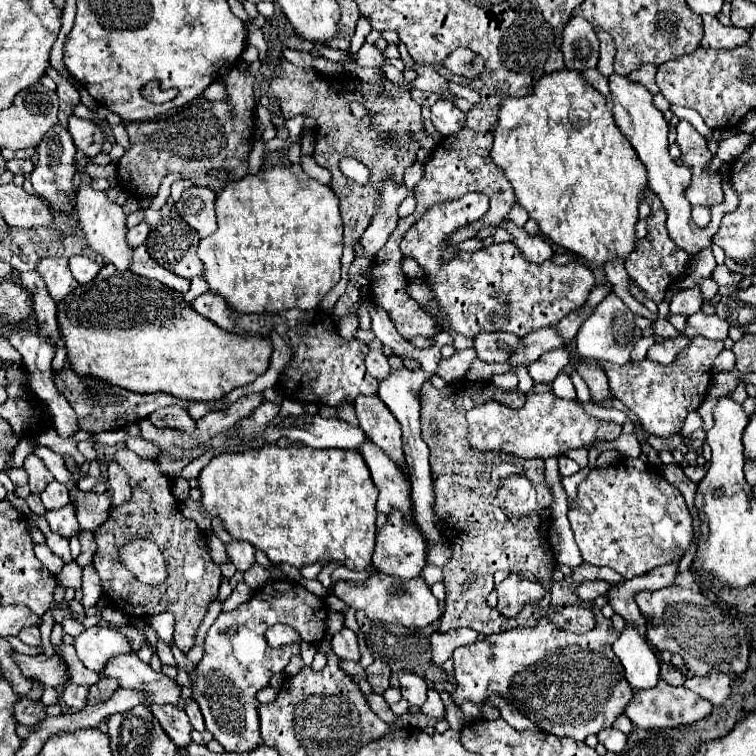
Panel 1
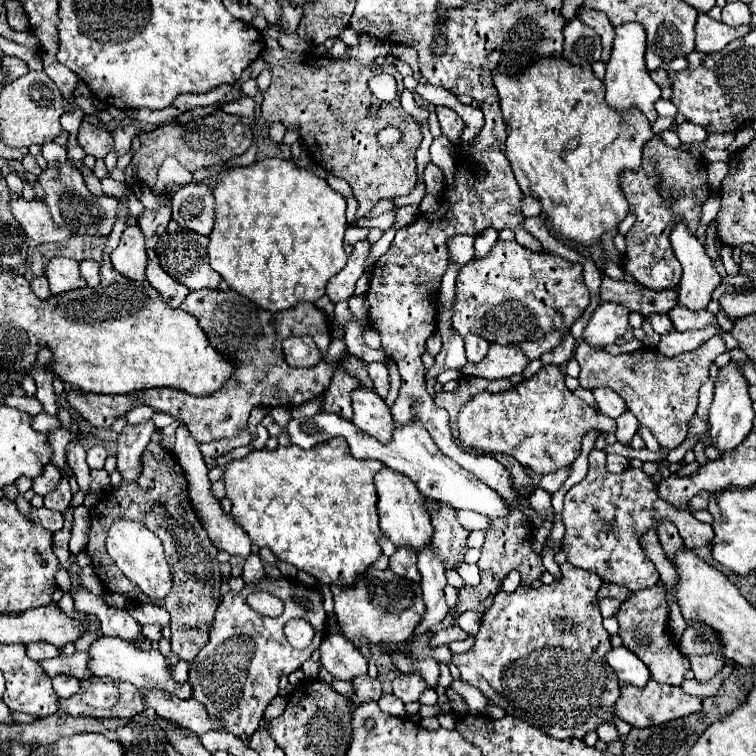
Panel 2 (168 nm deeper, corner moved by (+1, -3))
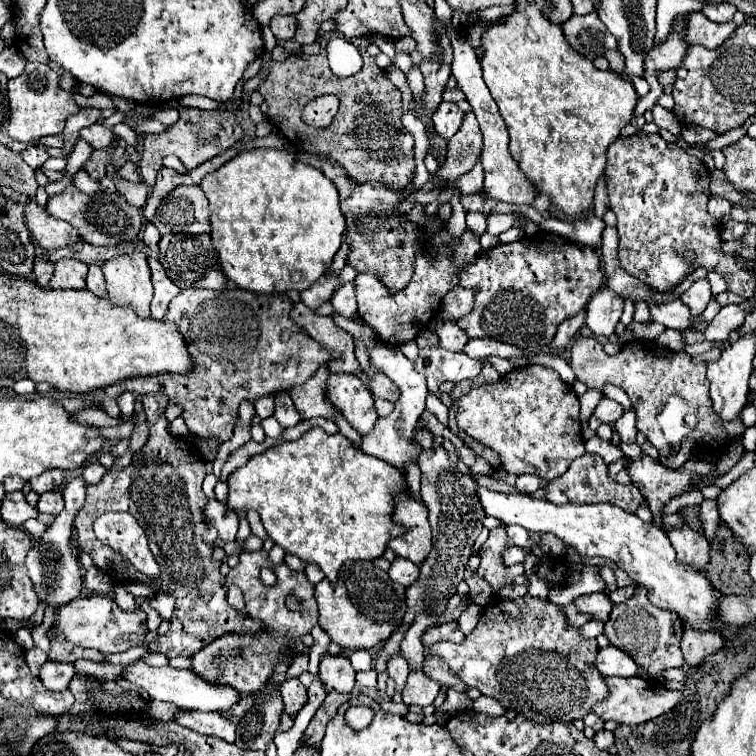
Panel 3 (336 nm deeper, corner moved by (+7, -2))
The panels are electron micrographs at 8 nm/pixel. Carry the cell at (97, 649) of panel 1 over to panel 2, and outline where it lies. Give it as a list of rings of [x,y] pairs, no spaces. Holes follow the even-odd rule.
[[[100,636],[88,650],[90,654],[90,670],[94,672],[94,676],[100,678],[112,678],[114,682],[130,682],[138,688],[156,688],[156,690],[166,690],[182,700],[192,698],[192,688],[190,682],[178,684],[172,676],[172,670],[166,662],[166,658],[158,652],[158,650],[138,650],[134,648],[128,640],[122,638],[108,638],[108,636]]]

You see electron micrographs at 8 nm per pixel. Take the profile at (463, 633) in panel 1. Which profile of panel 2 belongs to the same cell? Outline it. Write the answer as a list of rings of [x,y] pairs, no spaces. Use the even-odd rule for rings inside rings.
[[[454,624],[454,626],[446,628],[446,630],[440,630],[440,632],[432,634],[430,646],[436,648],[436,646],[442,646],[442,644],[450,644],[450,642],[454,642],[454,640],[466,640],[466,638],[468,638],[468,634],[466,634],[460,626]]]

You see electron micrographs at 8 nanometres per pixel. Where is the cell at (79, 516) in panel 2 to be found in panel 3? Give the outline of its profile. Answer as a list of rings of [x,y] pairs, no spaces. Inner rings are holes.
[[[32,518],[24,523],[23,529],[31,537],[33,537],[34,539],[38,539],[43,535],[43,533],[47,529],[47,526],[39,522],[37,519]]]

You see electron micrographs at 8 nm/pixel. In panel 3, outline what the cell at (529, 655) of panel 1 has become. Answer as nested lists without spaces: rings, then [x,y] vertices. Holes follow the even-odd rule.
[[[524,595],[516,599],[496,599],[486,605],[482,617],[472,633],[460,645],[440,641],[430,647],[430,655],[442,657],[448,667],[466,683],[474,685],[482,695],[500,701],[502,707],[524,715],[534,723],[572,723],[574,719],[584,719],[592,713],[592,707],[608,697],[608,687],[604,675],[596,669],[596,639],[586,639],[580,635],[578,627],[570,627],[566,613],[560,605]]]

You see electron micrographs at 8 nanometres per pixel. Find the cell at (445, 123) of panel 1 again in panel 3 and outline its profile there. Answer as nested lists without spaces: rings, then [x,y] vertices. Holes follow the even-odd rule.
[[[442,101],[438,105],[438,109],[432,113],[432,123],[434,123],[434,131],[442,137],[442,139],[450,139],[460,123],[462,123],[462,117],[464,113],[456,107],[456,103],[446,103]]]

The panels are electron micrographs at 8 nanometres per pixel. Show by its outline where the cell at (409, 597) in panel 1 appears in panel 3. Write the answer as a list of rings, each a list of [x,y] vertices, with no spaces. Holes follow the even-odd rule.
[[[348,561],[340,567],[338,579],[332,583],[322,579],[316,585],[316,603],[320,609],[320,625],[334,643],[346,649],[372,649],[386,641],[406,615],[406,587],[392,583],[386,571],[372,567],[372,561]]]

